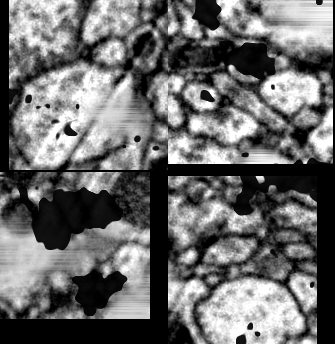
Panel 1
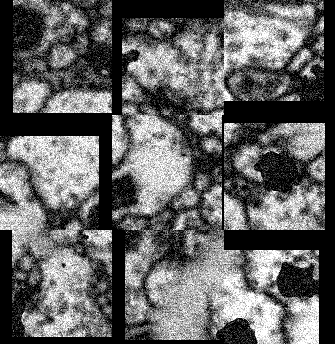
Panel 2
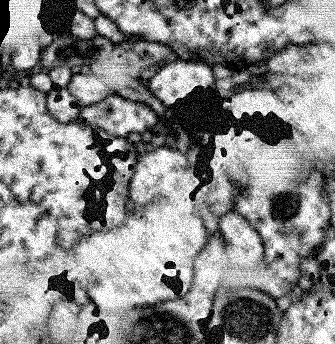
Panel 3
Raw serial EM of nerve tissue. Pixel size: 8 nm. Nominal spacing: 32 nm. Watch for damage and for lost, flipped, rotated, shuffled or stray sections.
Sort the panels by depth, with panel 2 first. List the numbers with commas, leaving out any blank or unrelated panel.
2, 3, 1

